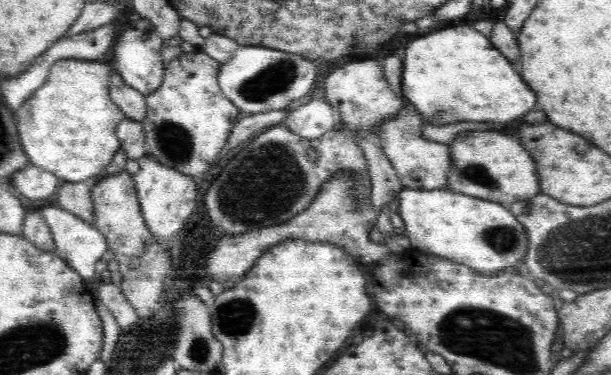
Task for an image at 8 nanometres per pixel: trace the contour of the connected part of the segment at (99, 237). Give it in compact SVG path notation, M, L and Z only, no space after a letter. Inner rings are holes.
M56 206L44 208L41 216L48 223L52 232L55 253L62 257L65 263L72 267L72 270L76 271L80 278L84 279L84 282L89 284L95 281L98 276L94 271L94 266L108 249L105 237L95 228L94 224L88 223L62 208L56 208Z

